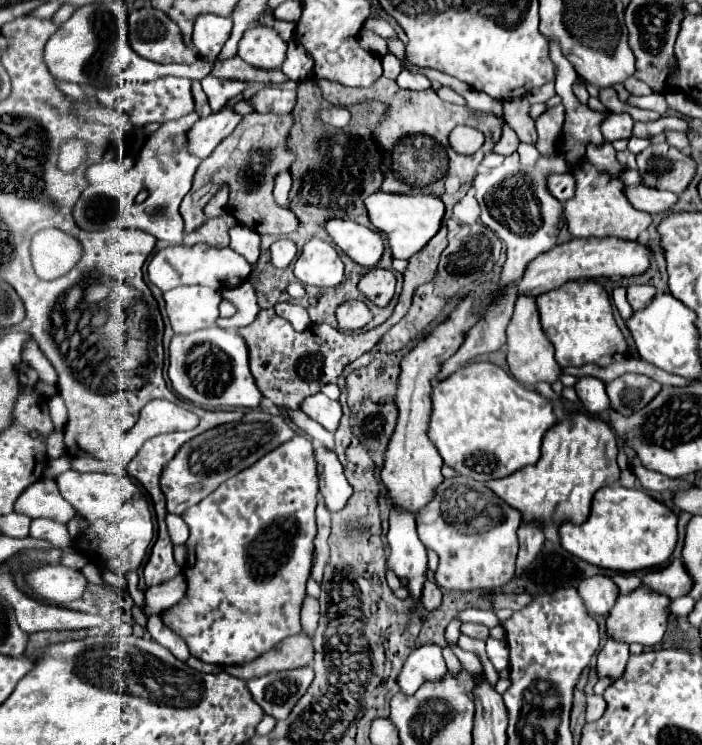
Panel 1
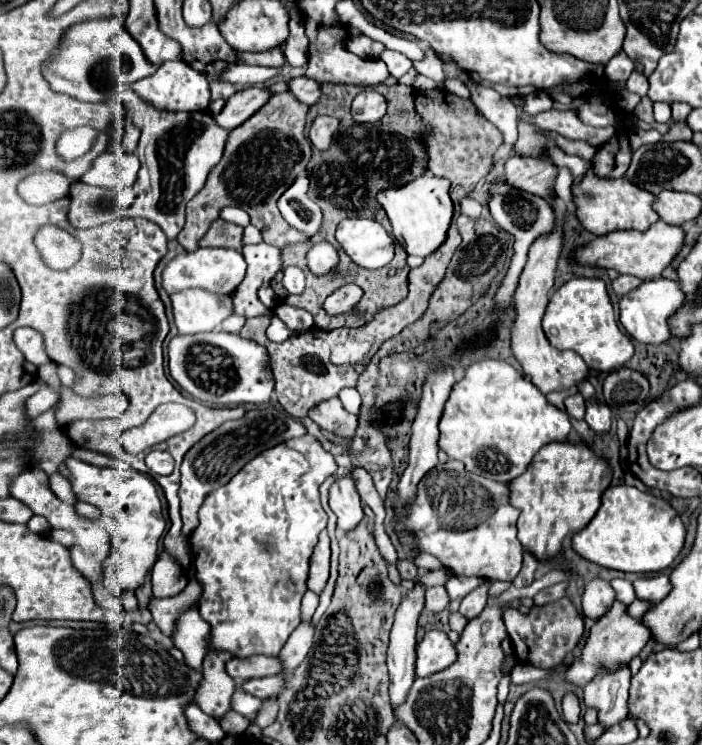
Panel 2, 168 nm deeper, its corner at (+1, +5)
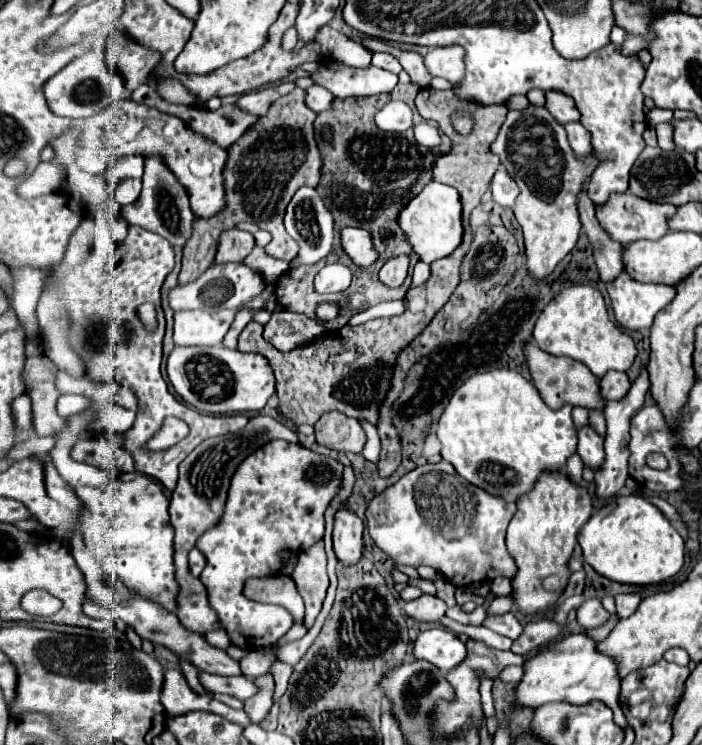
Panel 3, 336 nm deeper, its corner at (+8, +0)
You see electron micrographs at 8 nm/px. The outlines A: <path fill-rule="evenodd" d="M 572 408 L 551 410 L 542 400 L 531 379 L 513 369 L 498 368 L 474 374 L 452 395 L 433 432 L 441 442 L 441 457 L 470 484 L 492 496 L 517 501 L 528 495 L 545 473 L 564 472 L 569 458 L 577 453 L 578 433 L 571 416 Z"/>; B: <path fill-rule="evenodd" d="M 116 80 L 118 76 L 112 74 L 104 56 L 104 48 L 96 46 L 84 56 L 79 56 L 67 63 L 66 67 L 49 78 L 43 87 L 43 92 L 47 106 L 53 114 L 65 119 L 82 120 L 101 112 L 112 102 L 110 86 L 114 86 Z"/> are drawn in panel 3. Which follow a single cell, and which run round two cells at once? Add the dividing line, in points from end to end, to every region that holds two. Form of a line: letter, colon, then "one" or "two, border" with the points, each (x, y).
A: one
B: one

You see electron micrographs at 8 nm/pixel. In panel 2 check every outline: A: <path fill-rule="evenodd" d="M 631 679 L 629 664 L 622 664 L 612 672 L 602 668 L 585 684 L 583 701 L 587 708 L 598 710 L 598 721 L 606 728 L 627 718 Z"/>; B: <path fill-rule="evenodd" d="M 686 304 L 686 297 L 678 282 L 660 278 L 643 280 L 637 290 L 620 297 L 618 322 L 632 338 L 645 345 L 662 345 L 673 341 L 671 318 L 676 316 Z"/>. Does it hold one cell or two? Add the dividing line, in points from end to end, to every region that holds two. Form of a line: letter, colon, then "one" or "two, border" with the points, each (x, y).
A: one
B: one

